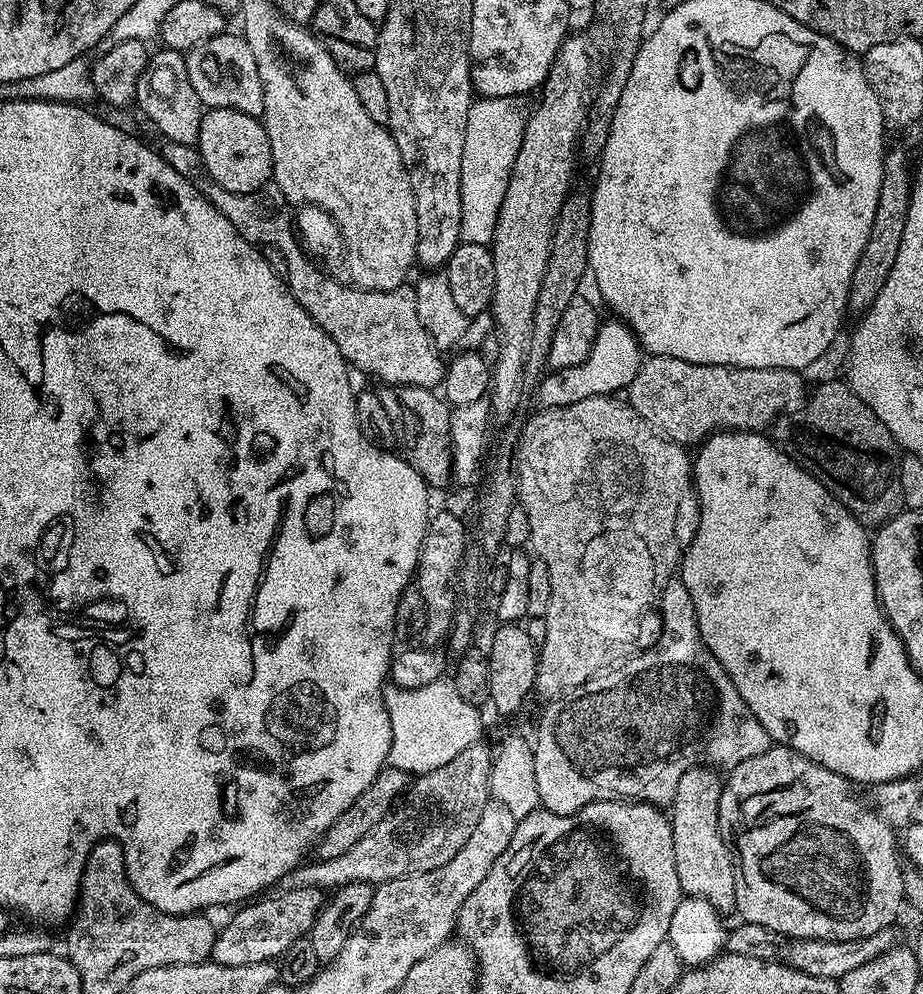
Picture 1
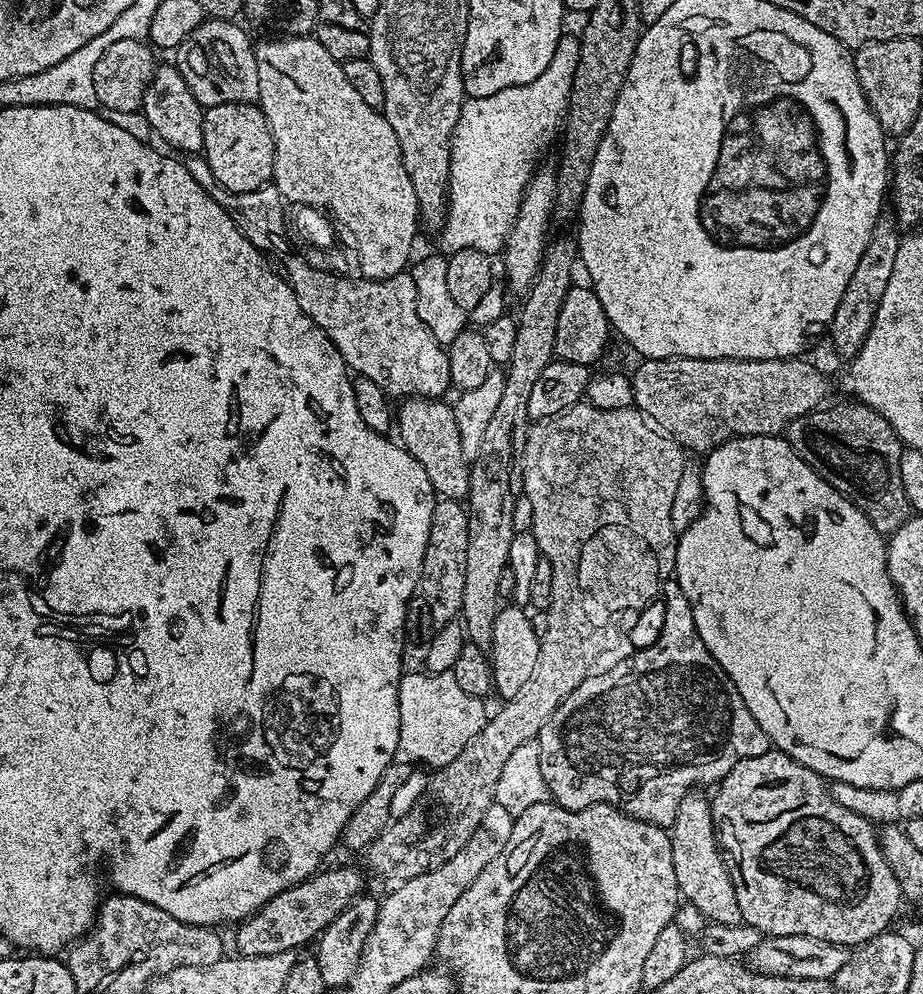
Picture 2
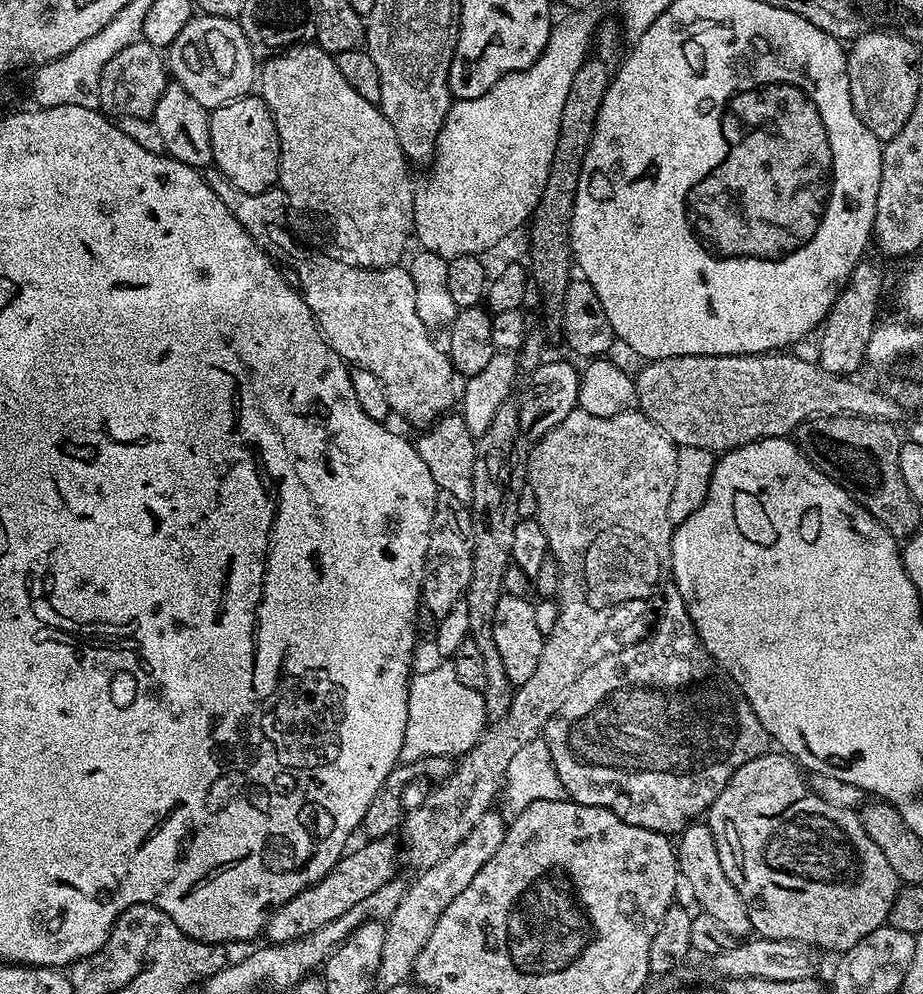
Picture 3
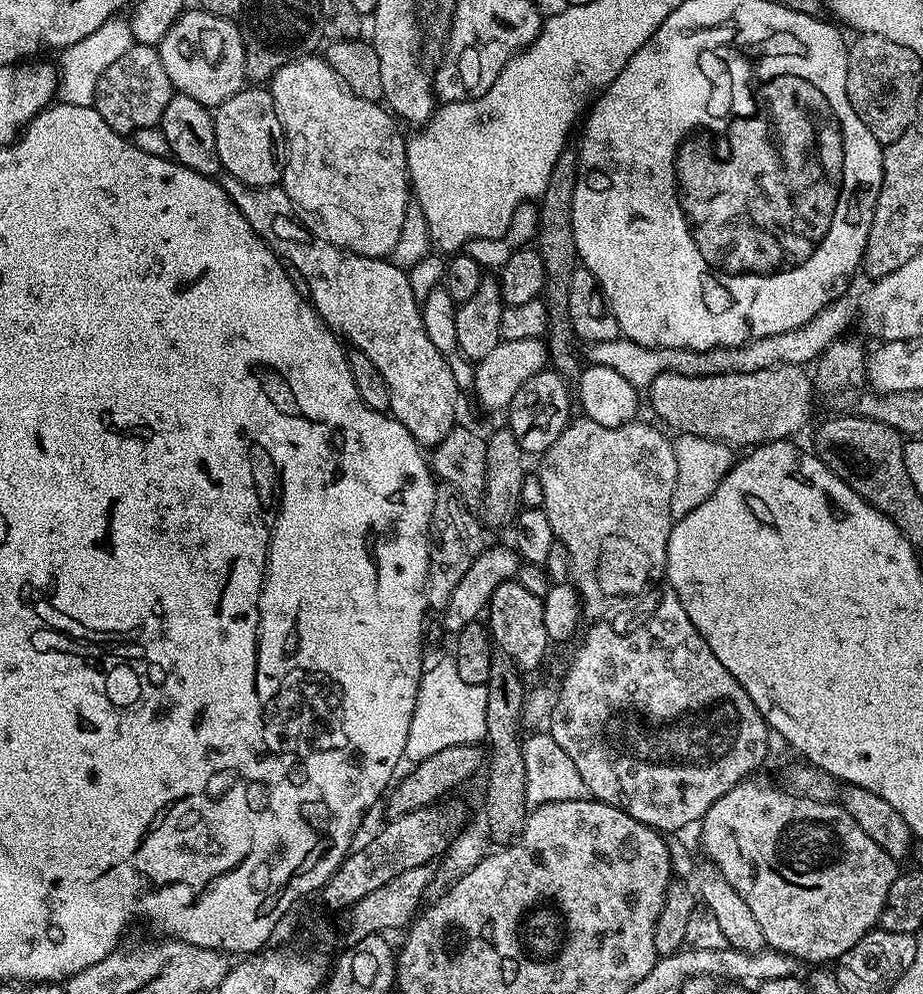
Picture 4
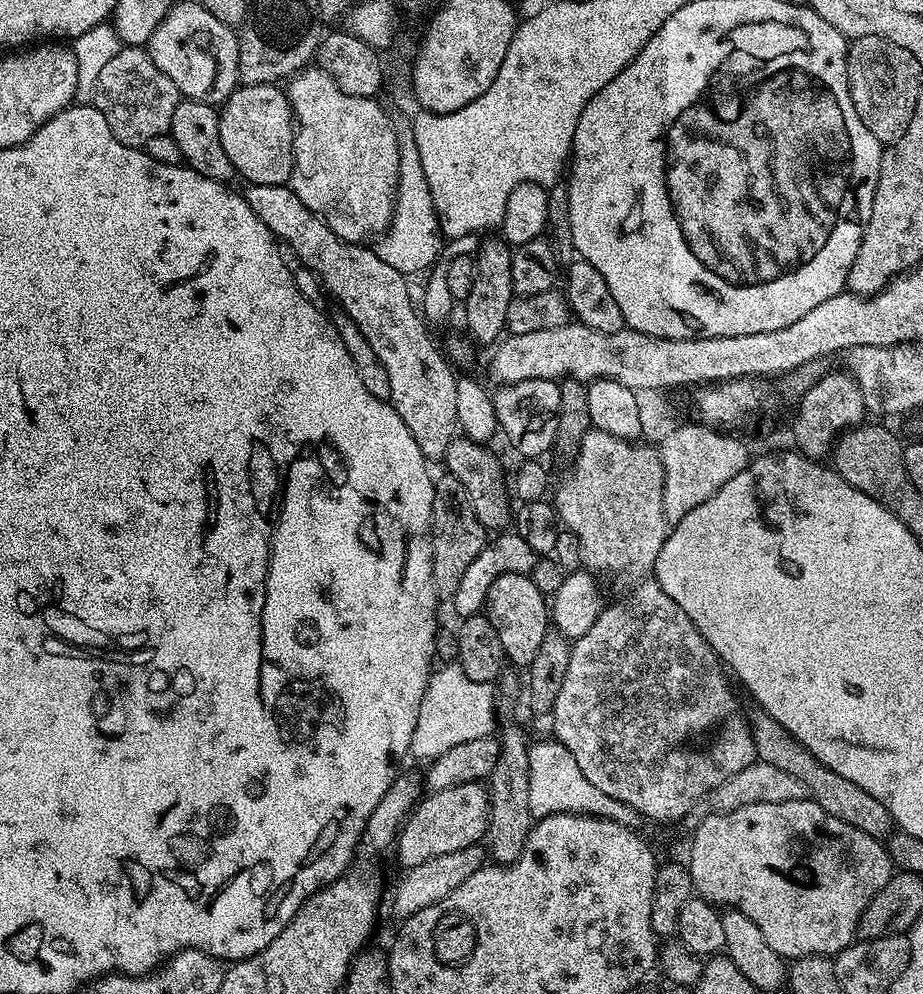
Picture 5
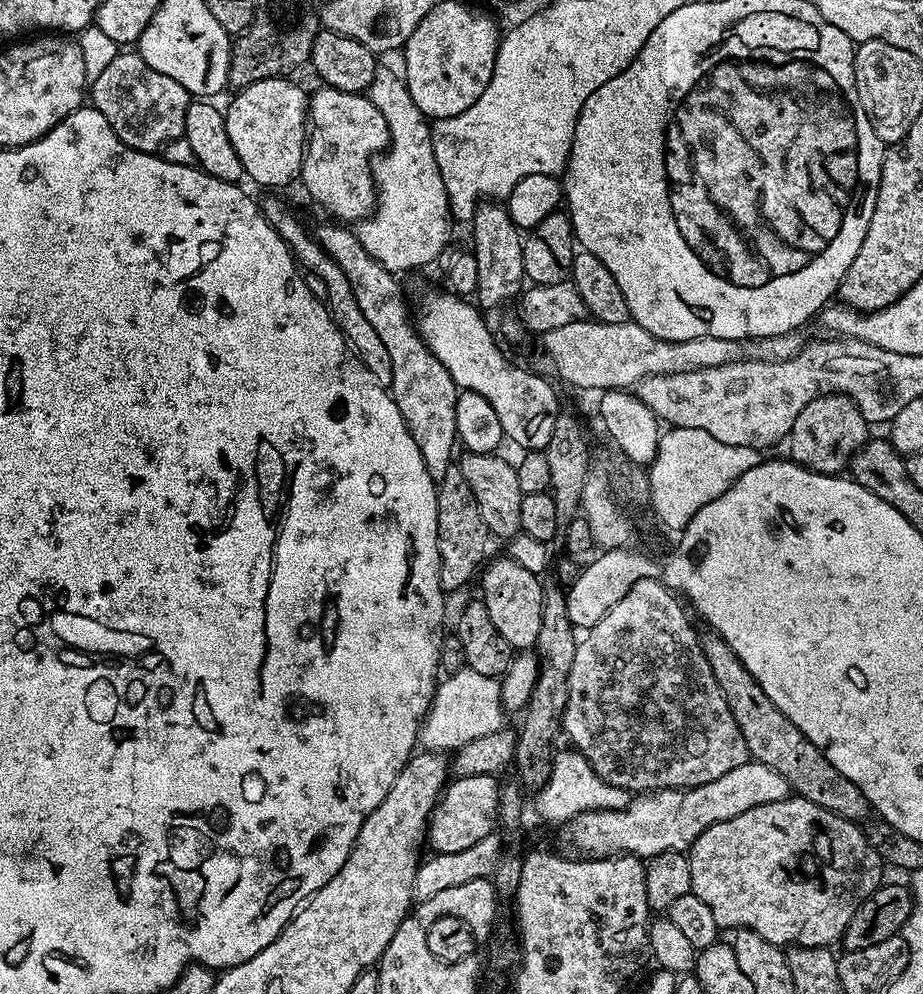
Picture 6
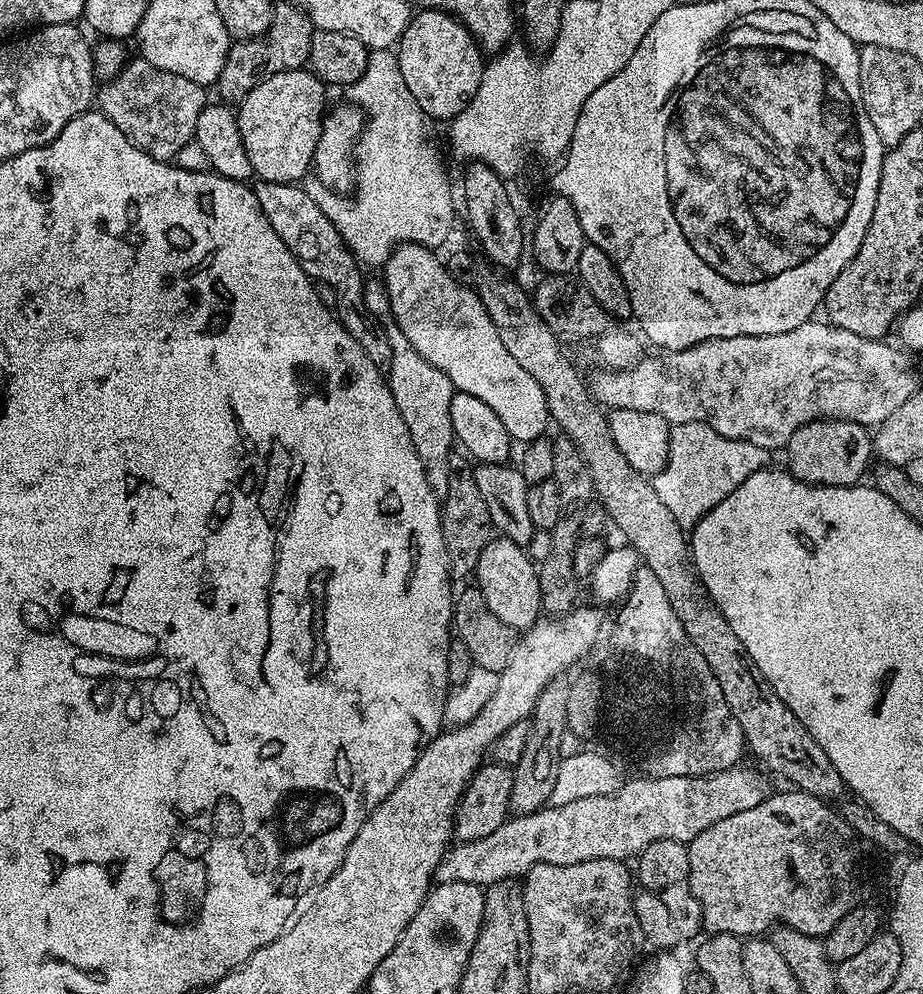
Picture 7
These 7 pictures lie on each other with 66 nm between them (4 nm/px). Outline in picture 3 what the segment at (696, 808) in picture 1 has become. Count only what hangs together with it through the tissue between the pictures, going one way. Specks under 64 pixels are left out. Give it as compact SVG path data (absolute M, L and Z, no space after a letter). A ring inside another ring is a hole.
M693 822L679 833L675 841L676 867L681 881L688 883L692 896L701 913L714 918L718 926L730 937L744 938L752 932L750 914L746 910L746 902L742 902L742 894L734 890L734 882L726 878L726 870L722 870L722 862L718 858L718 846L714 842L714 834L707 823Z

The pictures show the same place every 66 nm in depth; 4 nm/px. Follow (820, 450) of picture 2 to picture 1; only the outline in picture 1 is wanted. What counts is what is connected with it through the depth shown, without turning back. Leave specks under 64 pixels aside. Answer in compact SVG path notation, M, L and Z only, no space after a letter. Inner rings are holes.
M843 379L828 380L813 392L811 389L800 408L777 417L770 428L770 436L795 464L800 464L814 479L822 482L826 490L833 492L861 524L879 526L905 511L897 442L878 414L874 414L874 410L870 410Z

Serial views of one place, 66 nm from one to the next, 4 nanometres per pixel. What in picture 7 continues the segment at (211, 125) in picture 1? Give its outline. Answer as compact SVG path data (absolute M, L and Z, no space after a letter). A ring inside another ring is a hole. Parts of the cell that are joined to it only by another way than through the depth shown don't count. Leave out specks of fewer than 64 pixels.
M295 68L289 72L274 74L266 78L258 86L254 86L250 94L246 94L244 101L235 109L236 121L238 130L242 134L242 146L246 146L250 166L259 179L279 184L294 184L303 181L309 175L312 159L318 146L318 138L324 132L326 115L324 91L326 91L326 85L316 76L315 72Z

